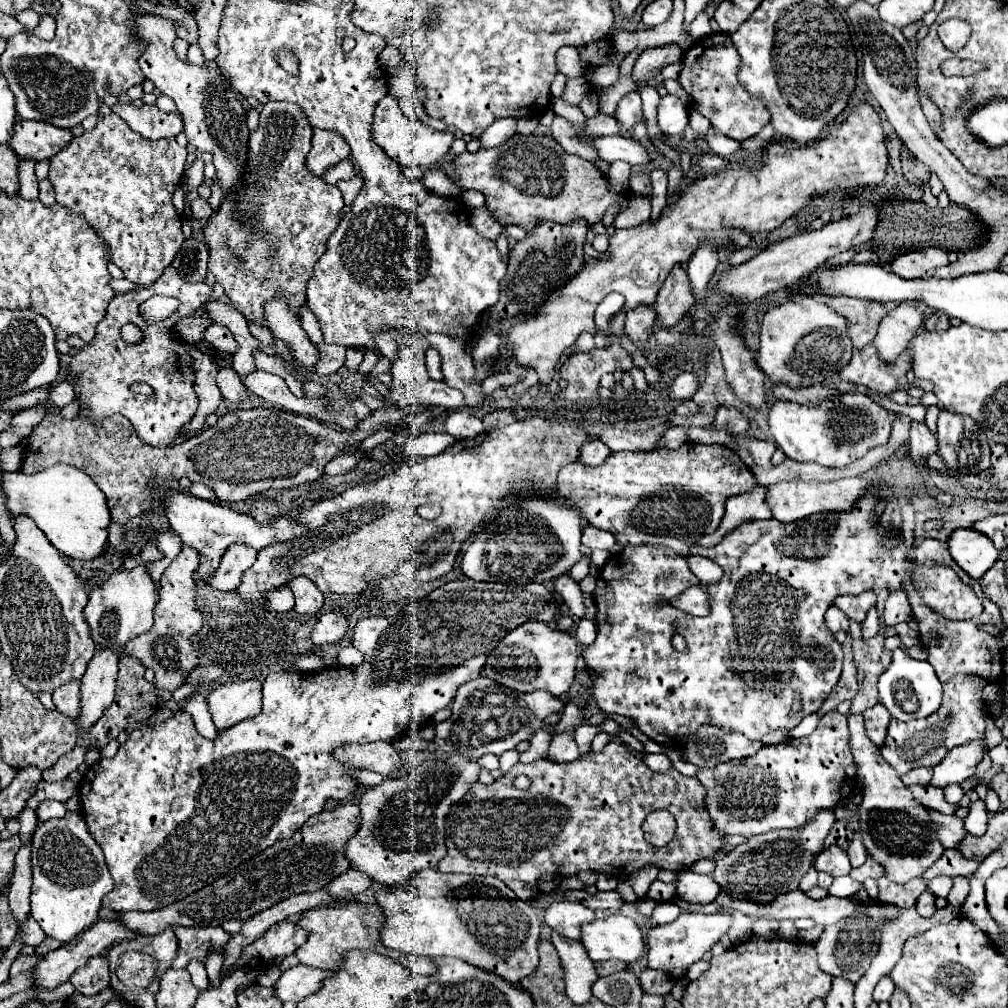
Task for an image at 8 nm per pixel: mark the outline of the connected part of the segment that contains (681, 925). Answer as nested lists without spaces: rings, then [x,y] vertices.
[[[718,909],[714,913],[680,913],[680,917],[668,925],[656,925],[648,931],[646,943],[648,943],[648,967],[660,969],[668,973],[674,979],[684,977],[688,967],[702,959],[706,951],[710,951],[718,939],[728,933],[732,923],[732,913],[728,909]]]

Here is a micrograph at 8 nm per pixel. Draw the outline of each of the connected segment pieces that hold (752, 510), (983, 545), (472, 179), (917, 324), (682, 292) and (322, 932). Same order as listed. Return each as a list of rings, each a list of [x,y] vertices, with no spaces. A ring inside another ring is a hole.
[[[756,485],[754,491],[750,491],[750,493],[730,497],[726,501],[726,513],[724,513],[724,521],[720,523],[720,529],[716,529],[708,537],[702,537],[698,541],[698,545],[712,547],[716,543],[720,543],[732,529],[736,529],[742,523],[756,521],[756,519],[772,519],[772,513],[766,507],[764,497],[766,497],[766,487],[764,485]]]
[[[956,529],[948,539],[948,551],[974,579],[980,579],[998,559],[998,551],[992,541],[974,529]]]
[[[518,133],[494,149],[480,149],[478,153],[464,151],[454,163],[444,167],[444,173],[452,175],[456,163],[460,185],[482,191],[486,195],[486,207],[500,225],[518,225],[526,233],[534,233],[540,221],[572,223],[584,219],[588,225],[594,225],[602,221],[610,205],[618,205],[622,211],[628,207],[626,193],[616,193],[602,171],[590,161],[566,153],[554,137]]]
[[[900,303],[896,309],[892,309],[880,321],[878,335],[872,341],[876,345],[878,357],[884,363],[896,361],[896,357],[908,349],[908,343],[922,327],[922,321],[924,313],[910,303]]]
[[[676,265],[662,289],[658,291],[658,297],[656,297],[656,303],[654,303],[654,311],[656,311],[656,317],[658,317],[658,323],[662,327],[672,327],[676,325],[682,315],[696,303],[694,295],[692,295],[692,289],[688,285],[688,273],[686,273],[686,267],[684,265]]]
[[[340,901],[336,905],[326,905],[324,909],[308,909],[304,917],[298,919],[304,931],[308,931],[308,941],[304,943],[304,950],[296,950],[294,953],[302,965],[310,965],[316,969],[336,969],[340,965],[340,957],[350,949],[368,949],[378,951],[386,957],[392,957],[394,961],[402,963],[406,969],[418,975],[432,975],[436,973],[436,965],[432,959],[422,959],[416,955],[400,953],[394,949],[388,949],[380,943],[378,931],[382,927],[382,911],[376,903],[358,903],[358,901]]]

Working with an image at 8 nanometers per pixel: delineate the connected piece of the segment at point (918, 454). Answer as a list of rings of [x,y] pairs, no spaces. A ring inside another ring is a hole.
[[[912,423],[912,429],[910,429],[910,441],[908,441],[908,447],[910,447],[910,459],[918,465],[918,467],[924,467],[926,471],[928,471],[928,467],[926,467],[926,461],[928,461],[928,457],[932,455],[932,453],[936,453],[936,435],[924,425],[924,423]]]

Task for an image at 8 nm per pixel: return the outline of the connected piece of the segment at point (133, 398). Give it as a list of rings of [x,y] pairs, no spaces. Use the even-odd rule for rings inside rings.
[[[172,265],[164,269],[162,277],[150,287],[140,287],[140,289],[136,287],[128,293],[116,293],[108,305],[106,317],[96,327],[94,341],[78,349],[68,365],[66,379],[72,379],[72,385],[76,389],[76,401],[80,403],[78,415],[92,419],[94,425],[98,425],[100,419],[106,419],[108,415],[114,413],[122,413],[126,419],[132,421],[138,437],[146,445],[168,447],[176,439],[180,427],[188,423],[198,409],[198,397],[194,393],[196,367],[194,367],[194,357],[190,355],[192,345],[180,339],[180,333],[176,333],[176,321],[180,321],[180,317],[190,317],[194,309],[200,309],[204,303],[208,303],[210,297],[212,297],[210,285],[184,283]],[[154,293],[178,297],[180,307],[166,321],[148,325],[140,319],[138,307]],[[126,323],[134,323],[142,329],[140,343],[130,345],[122,341],[120,327]],[[136,381],[148,383],[154,389],[154,395],[146,397],[132,393],[130,385]]]

